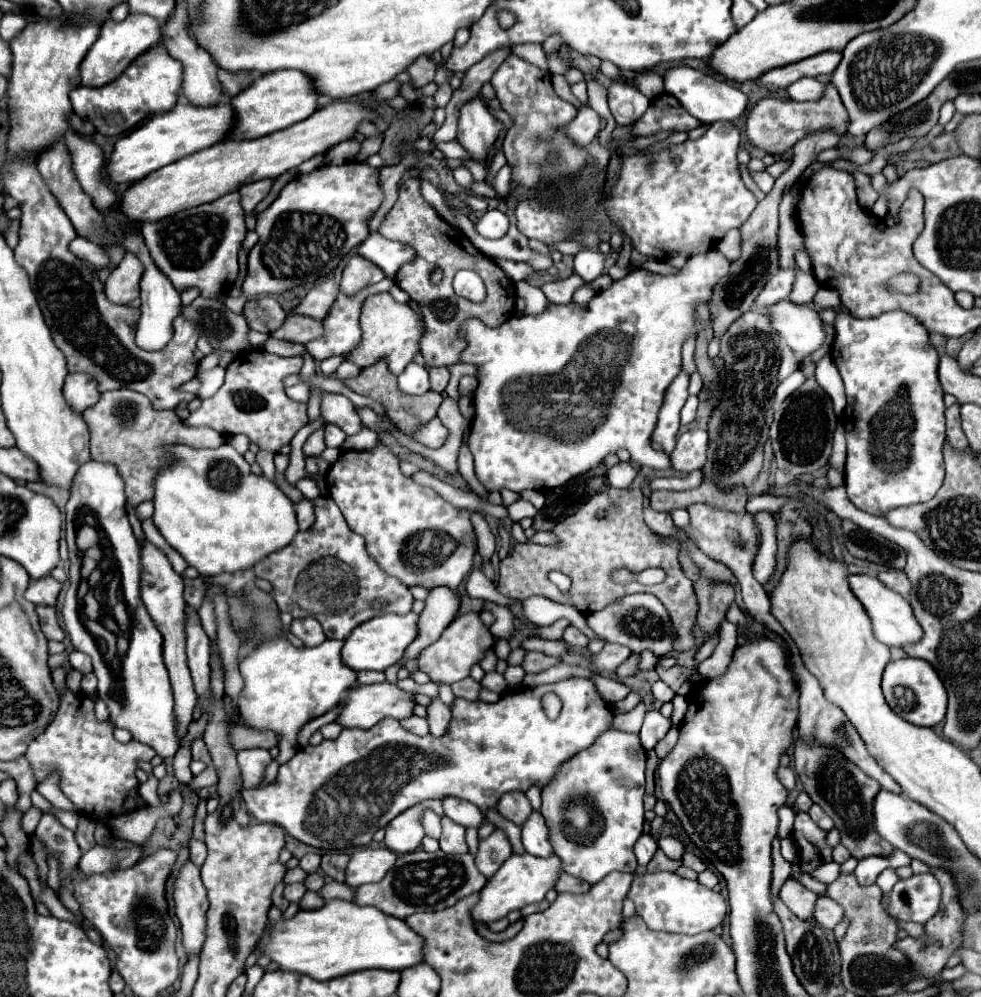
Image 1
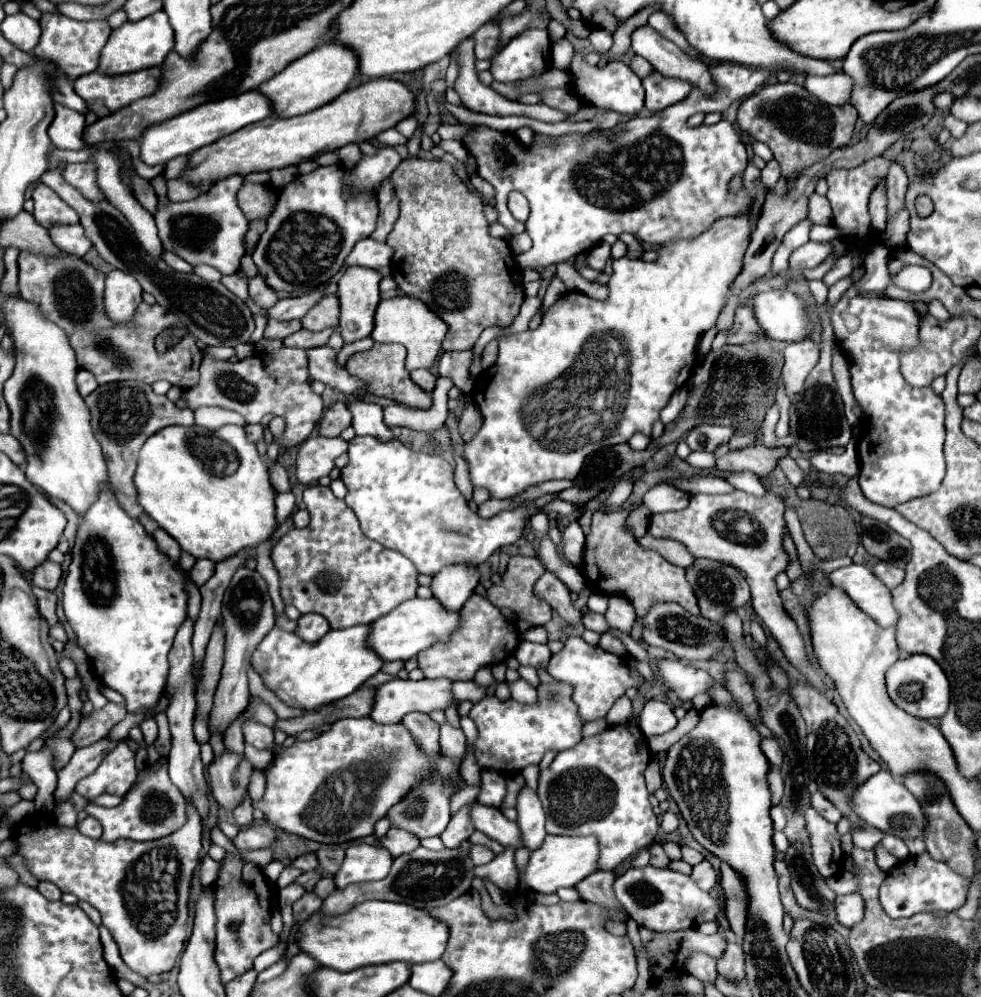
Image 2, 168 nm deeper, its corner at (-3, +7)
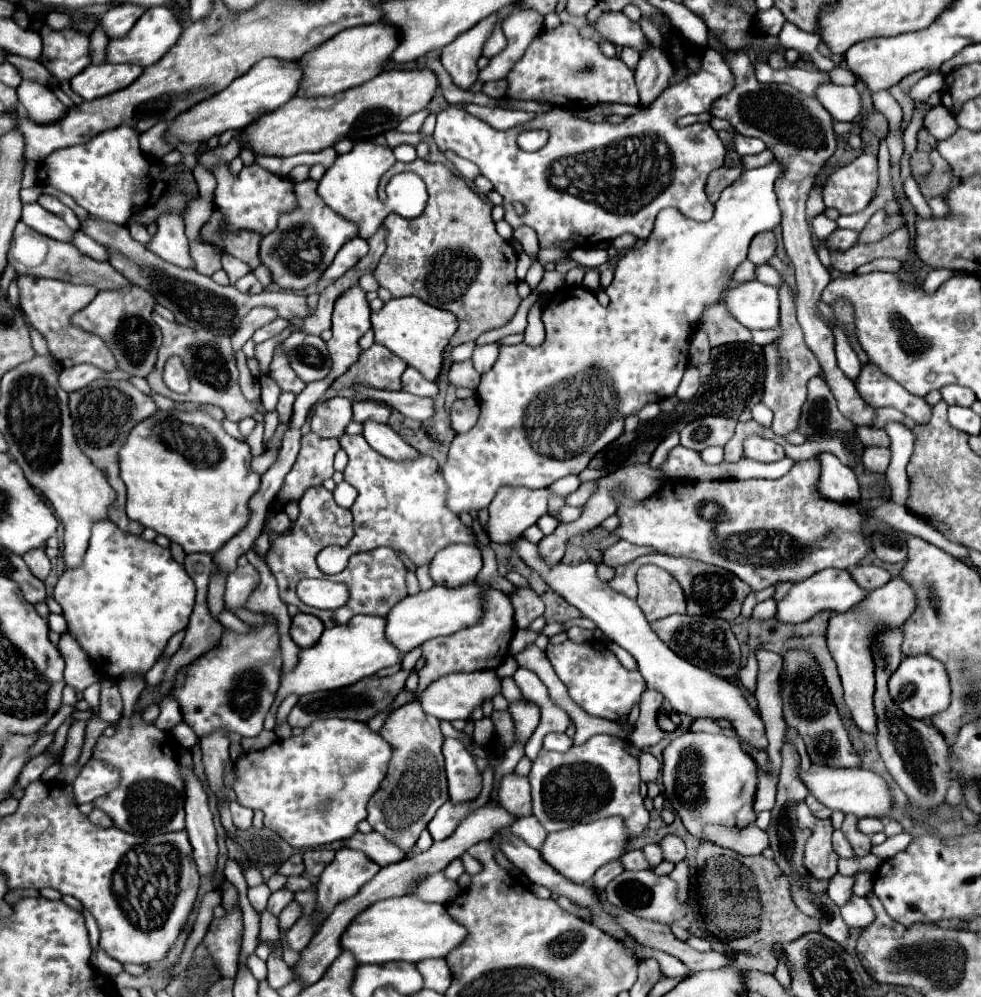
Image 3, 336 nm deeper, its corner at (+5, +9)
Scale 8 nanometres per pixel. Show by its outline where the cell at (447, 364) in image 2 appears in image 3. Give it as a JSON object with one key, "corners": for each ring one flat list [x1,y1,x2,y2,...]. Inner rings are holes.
{"corners":[[468,341,468,343,462,343,460,347,454,347,454,349,450,351,450,357,452,357,452,361,456,363,456,361,470,359,470,357,472,357,472,351,474,351,474,347,476,347,476,343,474,343,474,341]]}

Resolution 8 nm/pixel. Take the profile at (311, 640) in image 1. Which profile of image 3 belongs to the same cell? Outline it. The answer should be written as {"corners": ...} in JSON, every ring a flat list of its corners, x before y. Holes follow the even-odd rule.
{"corners":[[298,613,296,617,292,617,290,637,294,639,294,643,298,647,308,649,308,647,316,645,322,633,324,633,324,623,320,623,318,617,306,615,306,613]]}

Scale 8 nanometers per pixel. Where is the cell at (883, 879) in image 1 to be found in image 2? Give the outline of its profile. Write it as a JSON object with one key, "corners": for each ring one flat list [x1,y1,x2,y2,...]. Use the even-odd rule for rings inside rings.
{"corners":[[874,849,876,851,876,863,878,863,878,867,884,871,884,873,890,873,890,869,894,869,896,865,898,865,898,861,888,853,888,851,884,851,884,849]]}

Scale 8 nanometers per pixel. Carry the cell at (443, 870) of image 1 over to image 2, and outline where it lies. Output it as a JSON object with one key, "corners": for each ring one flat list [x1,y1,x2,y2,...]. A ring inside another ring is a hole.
{"corners":[[418,847,412,853,404,853,404,855,396,857,386,879,376,881,376,883,352,883,342,891,330,893,328,899,324,899,322,911,328,915,338,915,366,899,398,901,398,903,414,905,418,909,422,909,430,901,436,907,440,907,440,905,446,905,448,901,460,897,462,893,466,893,470,889,472,881,474,881,474,863,466,849,430,851,426,847]]}

